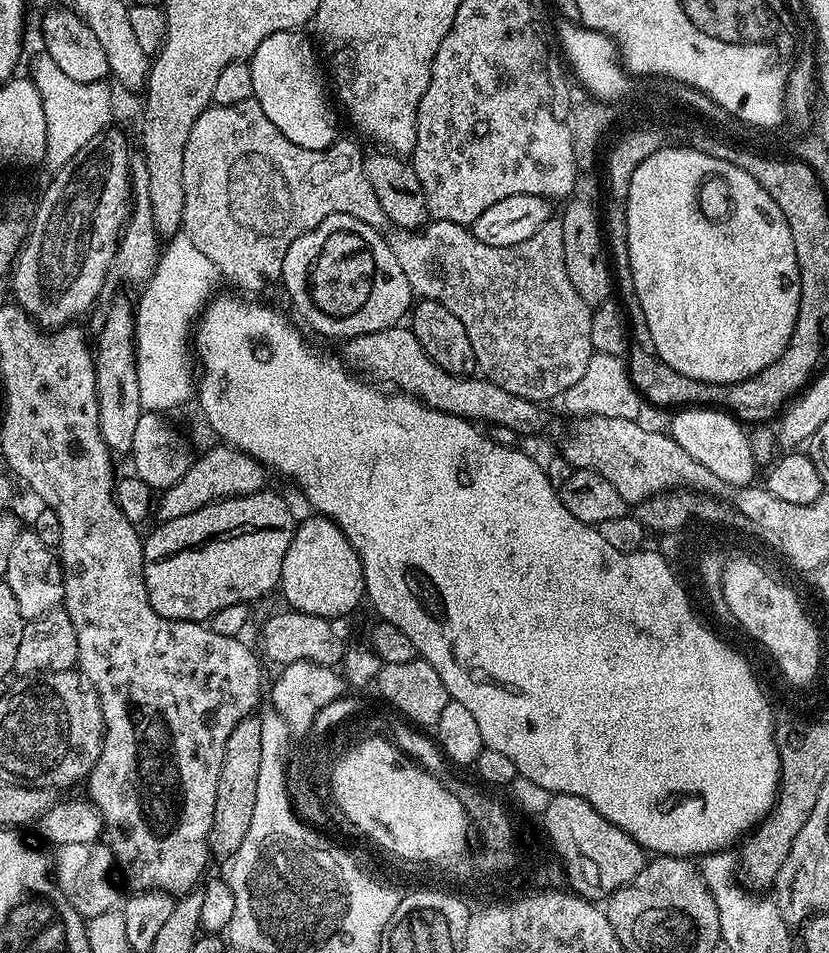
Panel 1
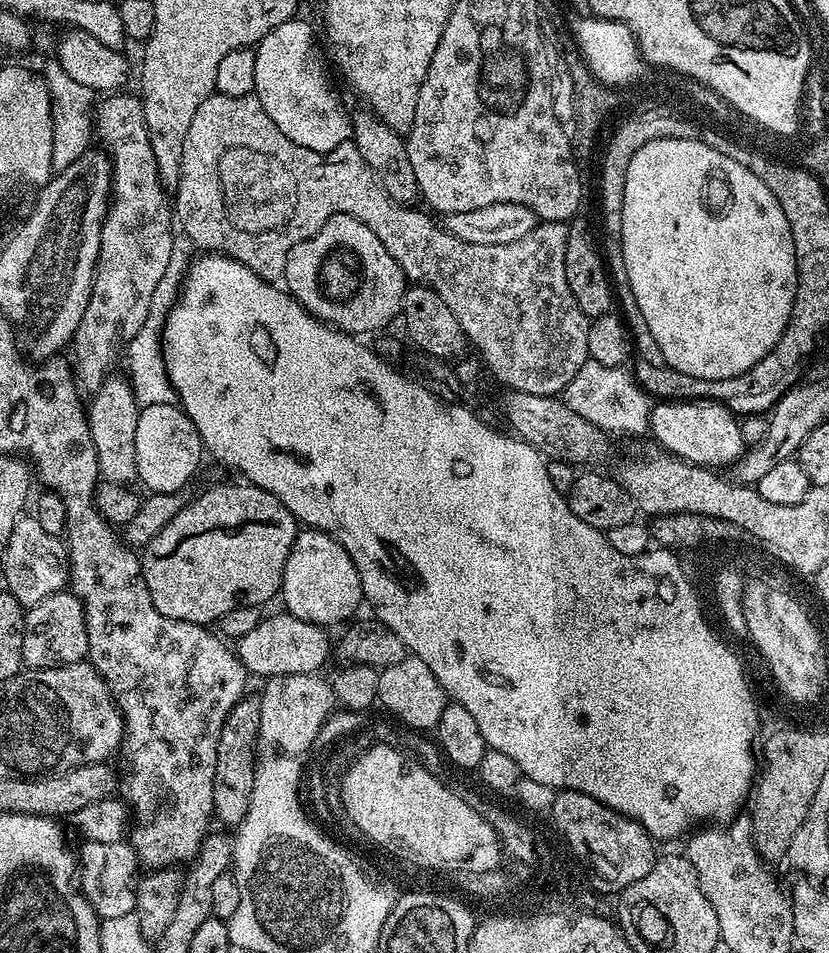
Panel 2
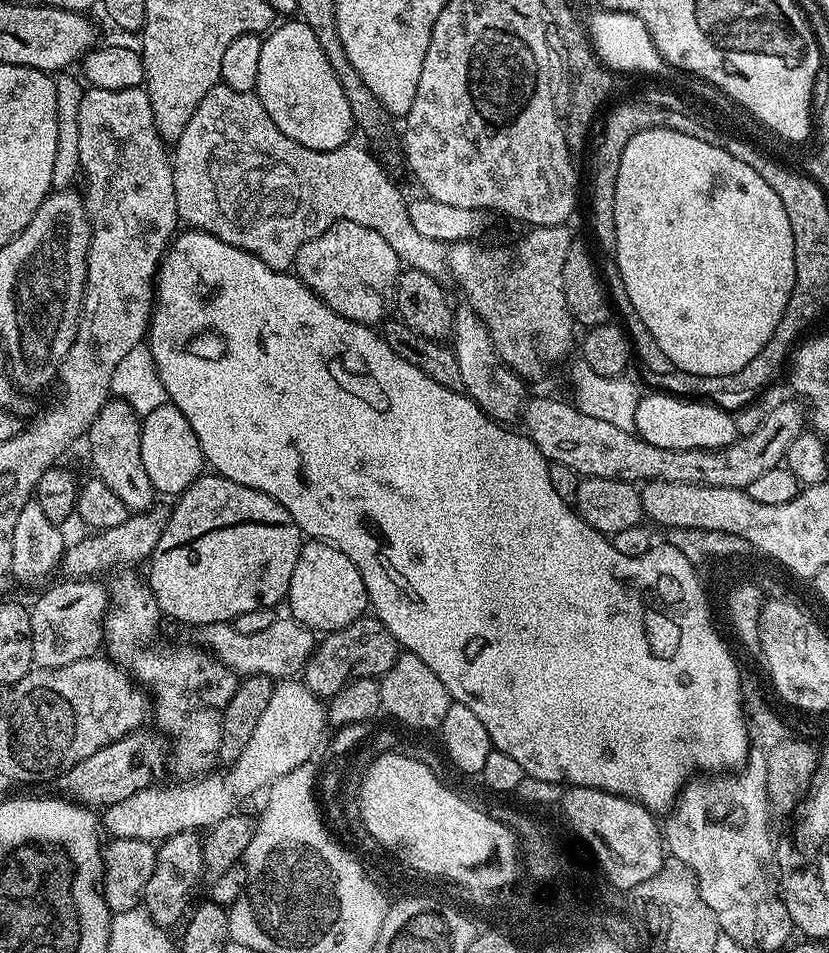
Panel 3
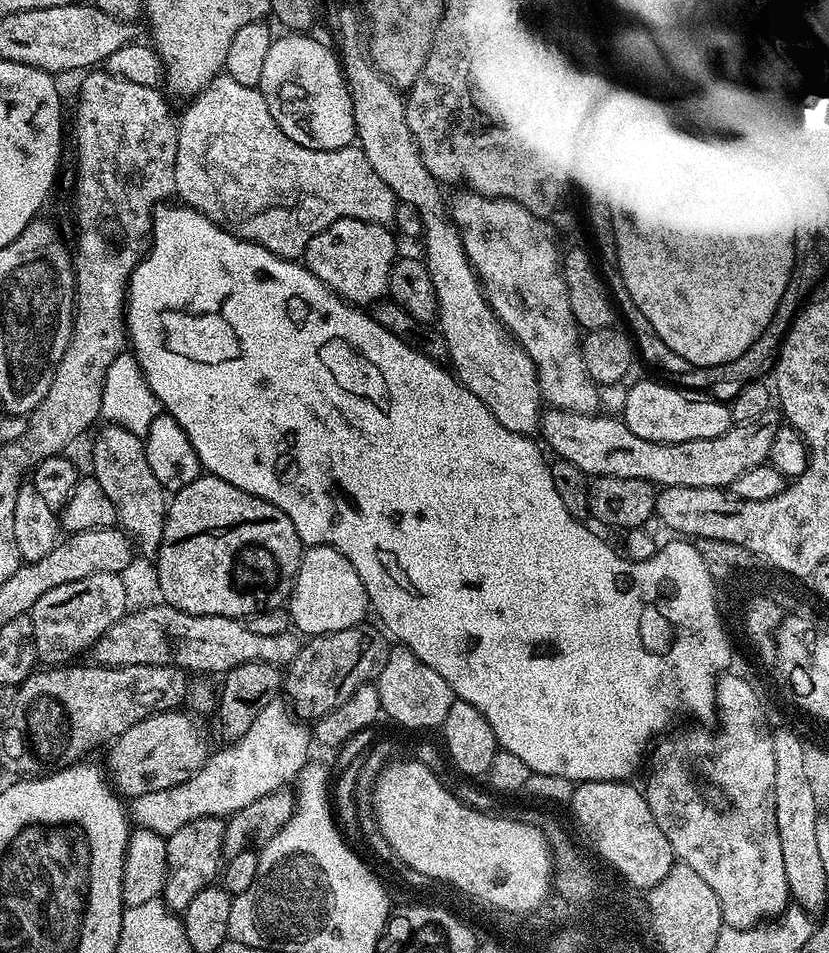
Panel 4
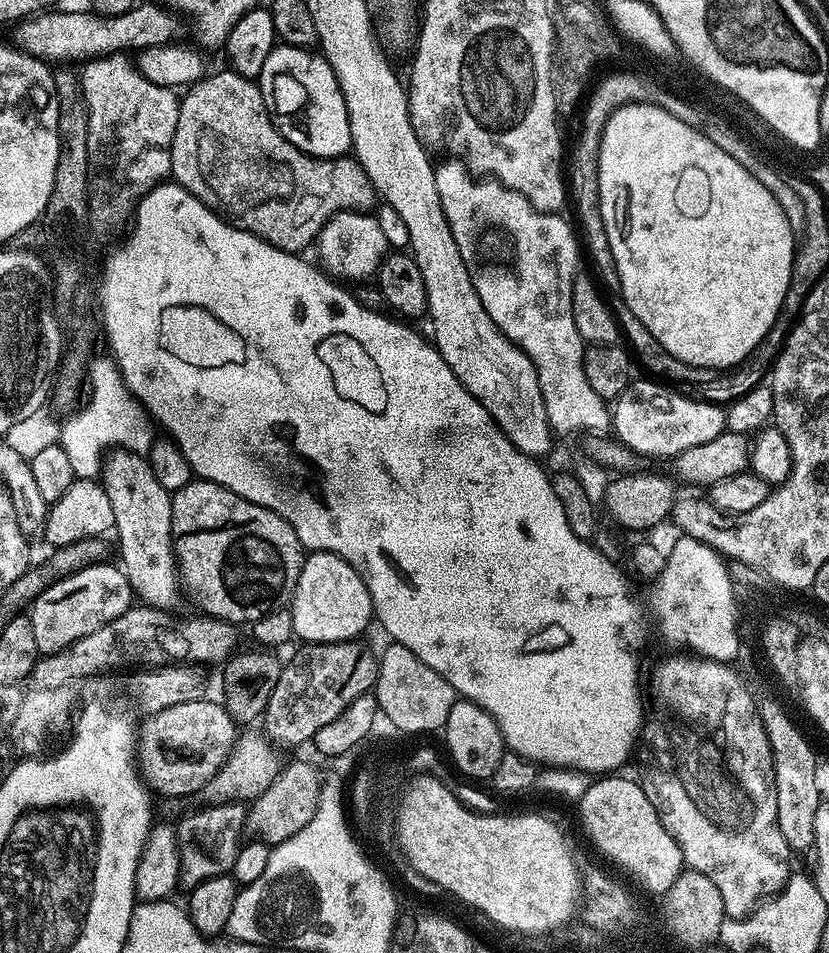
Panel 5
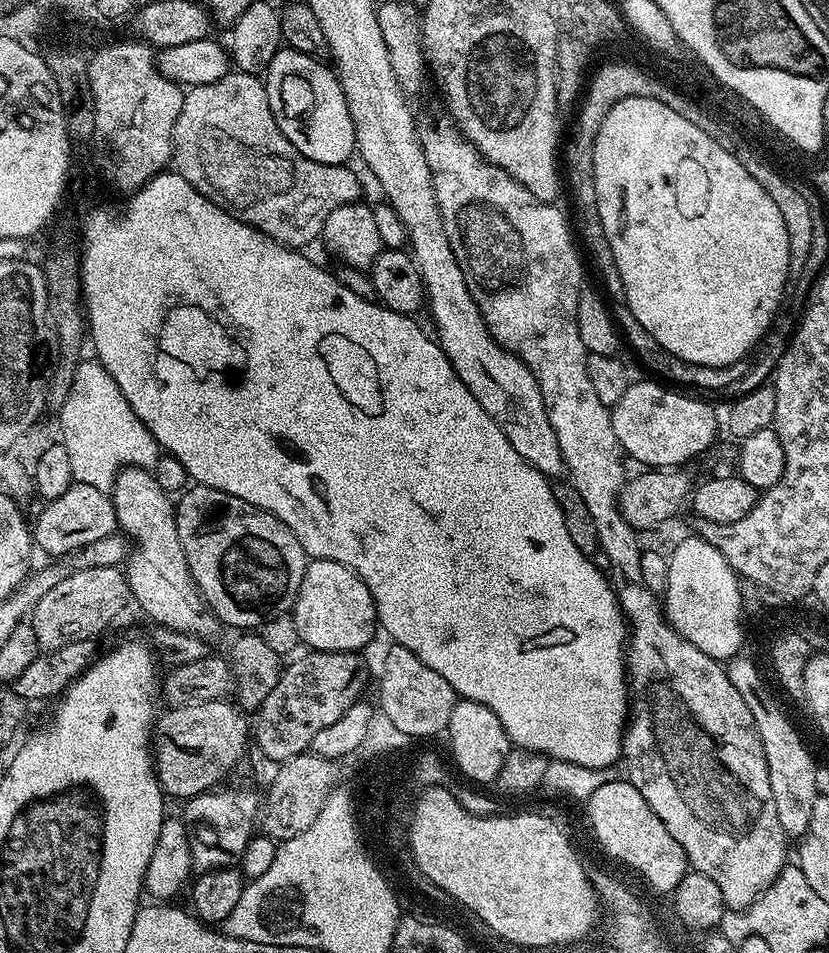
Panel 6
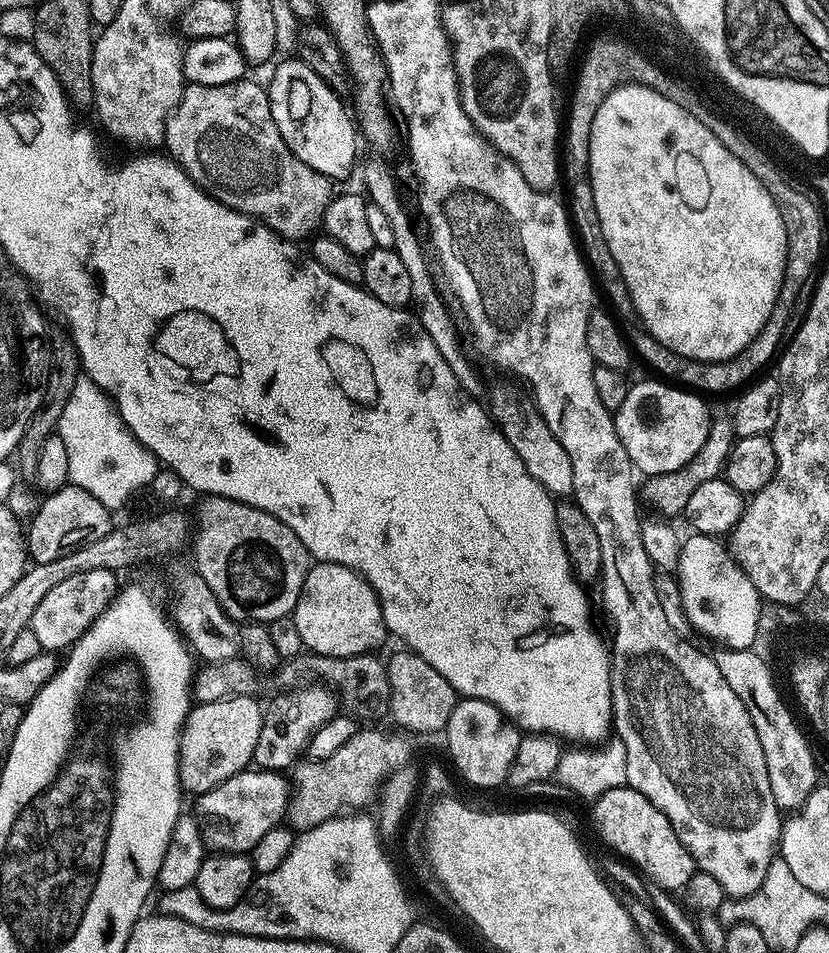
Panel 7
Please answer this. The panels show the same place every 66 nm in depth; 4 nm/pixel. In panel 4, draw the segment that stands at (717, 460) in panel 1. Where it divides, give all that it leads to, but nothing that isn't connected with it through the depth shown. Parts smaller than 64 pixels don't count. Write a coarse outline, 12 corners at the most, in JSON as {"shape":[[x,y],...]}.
{"shape":[[640,380],[625,391],[622,419],[638,438],[677,444],[734,427],[715,398]]}

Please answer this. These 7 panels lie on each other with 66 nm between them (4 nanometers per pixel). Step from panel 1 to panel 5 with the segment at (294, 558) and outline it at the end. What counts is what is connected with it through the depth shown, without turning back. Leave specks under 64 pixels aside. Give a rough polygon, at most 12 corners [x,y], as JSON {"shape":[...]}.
{"shape":[[329,552],[305,555],[290,607],[310,644],[363,637],[362,578]]}

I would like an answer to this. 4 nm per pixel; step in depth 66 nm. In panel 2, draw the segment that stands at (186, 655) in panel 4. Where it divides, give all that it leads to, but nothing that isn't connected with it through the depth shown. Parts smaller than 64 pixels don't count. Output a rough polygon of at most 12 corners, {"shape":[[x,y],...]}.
{"shape":[[265,615],[234,651],[253,677],[313,674],[319,624]]}

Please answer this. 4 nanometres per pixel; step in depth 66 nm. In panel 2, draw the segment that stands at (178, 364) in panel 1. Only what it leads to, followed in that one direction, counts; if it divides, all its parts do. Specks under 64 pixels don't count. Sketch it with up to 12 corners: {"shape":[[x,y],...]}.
{"shape":[[187,239],[150,298],[150,315],[131,337],[126,375],[136,401],[177,403],[166,374],[164,318],[182,291]]}

